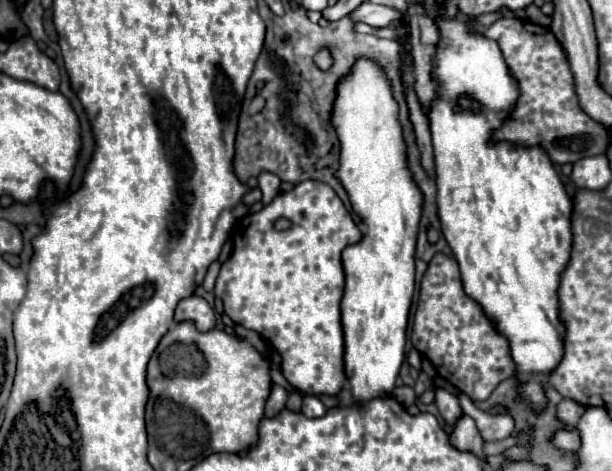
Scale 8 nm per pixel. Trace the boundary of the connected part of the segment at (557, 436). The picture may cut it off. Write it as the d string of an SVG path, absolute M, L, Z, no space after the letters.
M557 429L551 437L551 443L557 449L565 449L565 451L579 451L581 447L581 437L577 429Z

